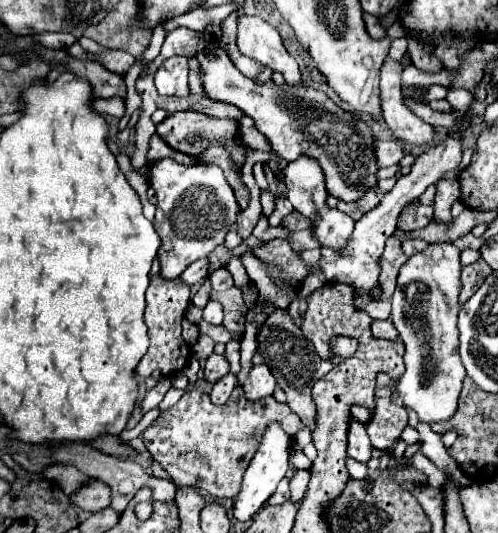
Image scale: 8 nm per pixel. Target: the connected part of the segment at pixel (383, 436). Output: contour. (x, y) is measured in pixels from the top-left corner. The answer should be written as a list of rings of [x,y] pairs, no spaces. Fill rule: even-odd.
[[[383,373],[377,377],[377,407],[373,411],[373,419],[367,423],[367,433],[373,447],[381,451],[391,449],[407,425],[407,409],[403,405],[393,405],[391,401],[397,381],[399,379],[391,379]]]

